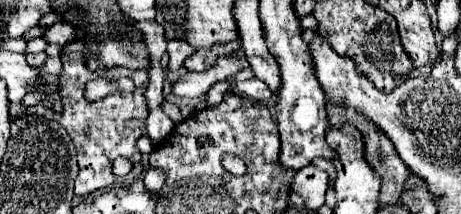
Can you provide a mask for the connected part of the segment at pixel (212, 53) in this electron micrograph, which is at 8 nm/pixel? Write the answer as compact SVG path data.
M238 43L230 45L214 45L211 48L198 49L193 55L188 57L183 66L188 71L202 72L214 65L221 56L228 55L238 49Z

